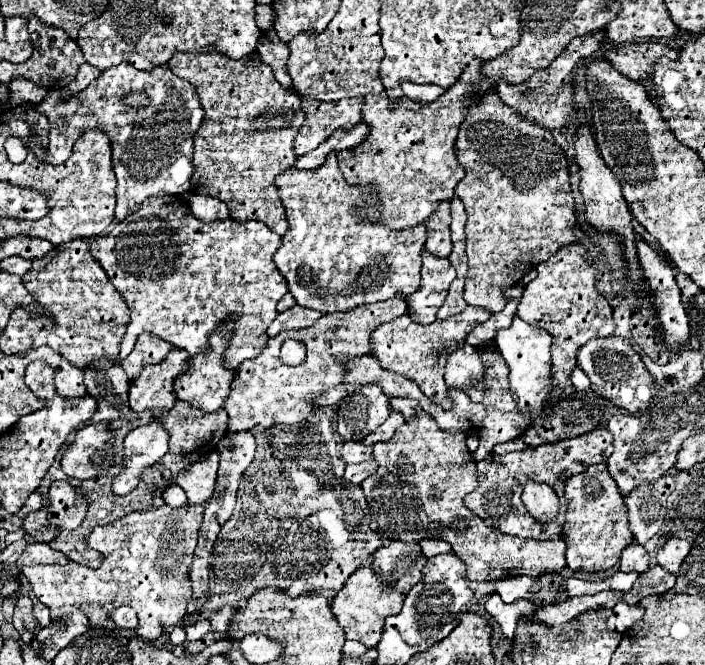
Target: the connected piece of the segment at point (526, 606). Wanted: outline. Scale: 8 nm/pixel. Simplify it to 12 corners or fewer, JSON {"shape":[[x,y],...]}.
{"shape":[[496,593],[486,599],[486,611],[514,639],[522,619],[530,619],[532,603],[504,603]]}

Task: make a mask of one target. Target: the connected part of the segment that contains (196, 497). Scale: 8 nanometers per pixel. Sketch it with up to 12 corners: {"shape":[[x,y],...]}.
{"shape":[[216,449],[172,479],[186,491],[188,505],[212,497],[220,453]]}

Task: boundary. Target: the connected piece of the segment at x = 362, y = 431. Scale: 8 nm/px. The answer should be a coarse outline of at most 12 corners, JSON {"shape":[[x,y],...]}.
{"shape":[[380,385],[340,403],[338,433],[362,441],[390,415]]}

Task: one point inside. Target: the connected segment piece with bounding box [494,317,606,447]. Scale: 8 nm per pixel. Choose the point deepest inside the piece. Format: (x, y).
(526, 349)

